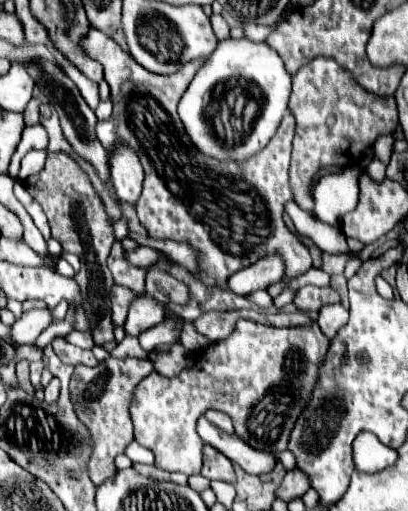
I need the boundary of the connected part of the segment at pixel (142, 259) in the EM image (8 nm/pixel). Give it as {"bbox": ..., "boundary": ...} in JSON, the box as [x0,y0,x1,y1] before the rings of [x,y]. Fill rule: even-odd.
{"bbox":[125,247,169,267],"boundary":[[[137,247],[133,253],[125,253],[125,259],[129,263],[135,263],[135,265],[141,265],[141,267],[149,267],[149,265],[155,265],[159,261],[167,261],[169,257],[153,247]]]}

